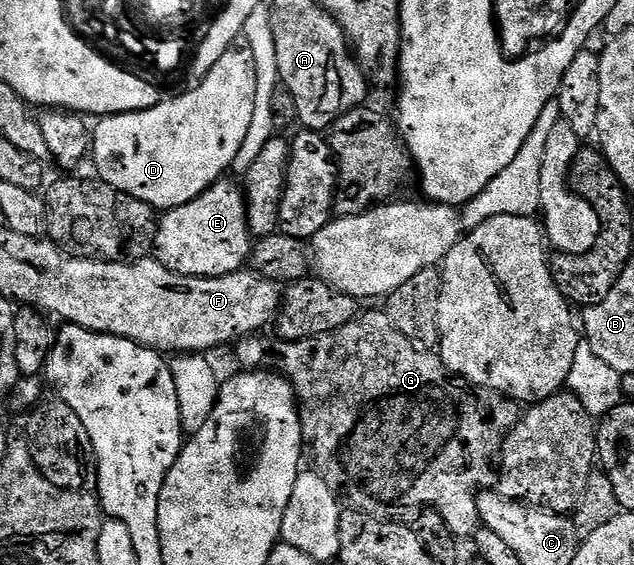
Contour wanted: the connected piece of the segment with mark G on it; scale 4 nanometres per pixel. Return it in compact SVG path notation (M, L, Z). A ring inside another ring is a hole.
M380 310L380 312L361 311L350 322L346 322L346 326L305 340L273 339L271 335L269 335L270 337L264 335L266 334L245 336L235 345L239 367L244 370L275 369L292 383L300 410L300 426L304 435L304 444L307 451L308 448L312 451L311 467L320 475L322 482L326 482L326 486L330 486L330 490L334 490L337 497L349 509L364 512L378 520L392 522L403 517L400 516L403 512L412 514L417 510L432 508L438 514L442 514L442 518L446 518L446 526L455 537L472 538L474 536L477 528L481 527L476 494L487 489L491 485L488 484L491 480L493 483L497 479L500 448L503 446L505 438L508 437L509 430L520 421L522 415L521 405L517 401L513 400L511 396L505 396L503 392L495 392L493 388L478 388L458 378L456 373L445 366L444 360L439 354L413 344L410 338L406 338L406 334L397 330L390 322L387 311L384 310Z

